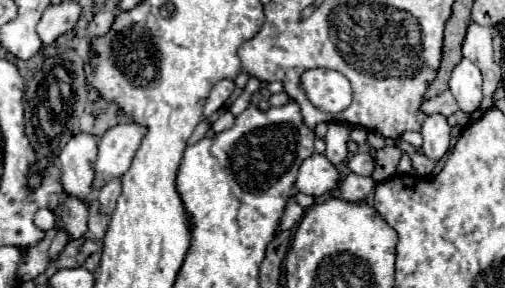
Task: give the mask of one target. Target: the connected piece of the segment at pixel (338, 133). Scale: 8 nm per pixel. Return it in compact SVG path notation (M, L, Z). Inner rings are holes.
M331 122L329 124L329 132L325 136L325 156L331 164L341 164L349 152L347 152L347 140L349 140L349 126L339 124L339 122Z

